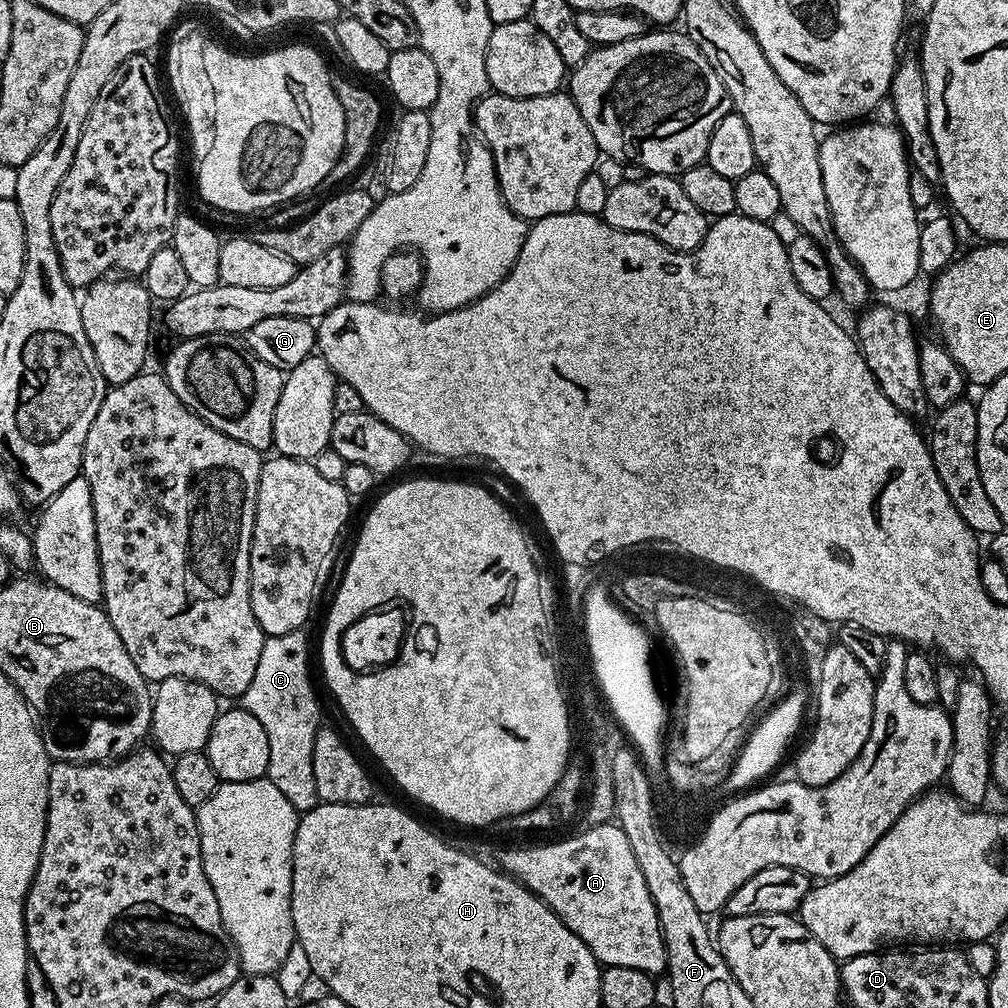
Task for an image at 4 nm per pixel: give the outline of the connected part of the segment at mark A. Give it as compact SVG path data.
M616 822L593 824L583 830L585 832L577 836L568 836L553 844L536 844L533 848L505 847L508 849L500 856L499 867L525 884L573 934L582 938L601 965L609 968L630 966L630 970L642 970L653 978L659 977L659 972L661 975L668 966L664 939L654 902L637 859L630 850L629 839Z

